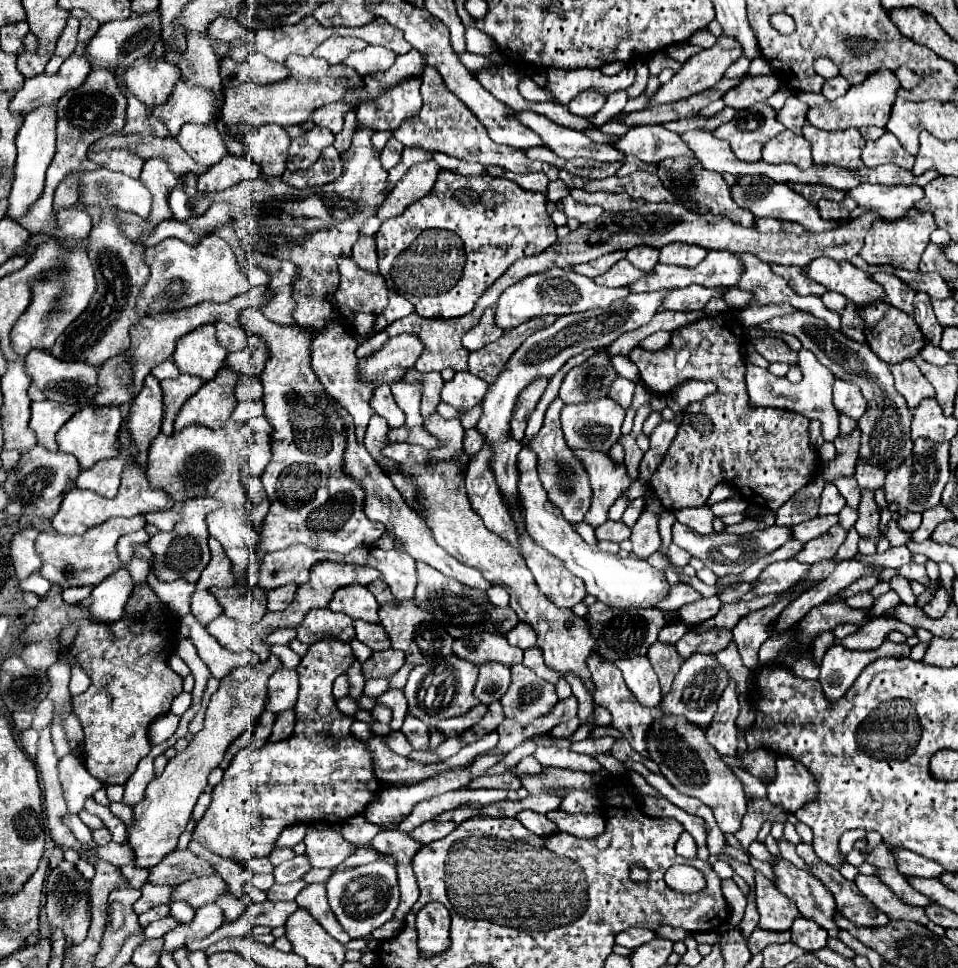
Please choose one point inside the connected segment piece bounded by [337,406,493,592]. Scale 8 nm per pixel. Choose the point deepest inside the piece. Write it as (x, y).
(384, 504)

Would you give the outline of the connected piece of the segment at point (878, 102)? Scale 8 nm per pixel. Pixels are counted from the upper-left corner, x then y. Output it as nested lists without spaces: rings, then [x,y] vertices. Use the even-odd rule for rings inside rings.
[[[877,70],[863,84],[851,86],[845,96],[829,102],[821,93],[798,92],[797,97],[810,107],[807,122],[815,128],[823,130],[843,130],[843,128],[863,128],[863,126],[885,126],[889,120],[889,112],[895,100],[895,92],[899,88],[899,80],[891,70]]]

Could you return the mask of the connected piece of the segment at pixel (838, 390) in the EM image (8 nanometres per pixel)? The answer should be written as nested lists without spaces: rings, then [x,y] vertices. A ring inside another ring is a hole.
[[[835,380],[835,406],[841,414],[849,416],[851,420],[859,420],[859,416],[863,416],[867,408],[867,402],[855,384]]]

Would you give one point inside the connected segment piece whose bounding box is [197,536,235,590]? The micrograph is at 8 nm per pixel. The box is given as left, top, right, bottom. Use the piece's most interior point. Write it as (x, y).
(218, 572)

